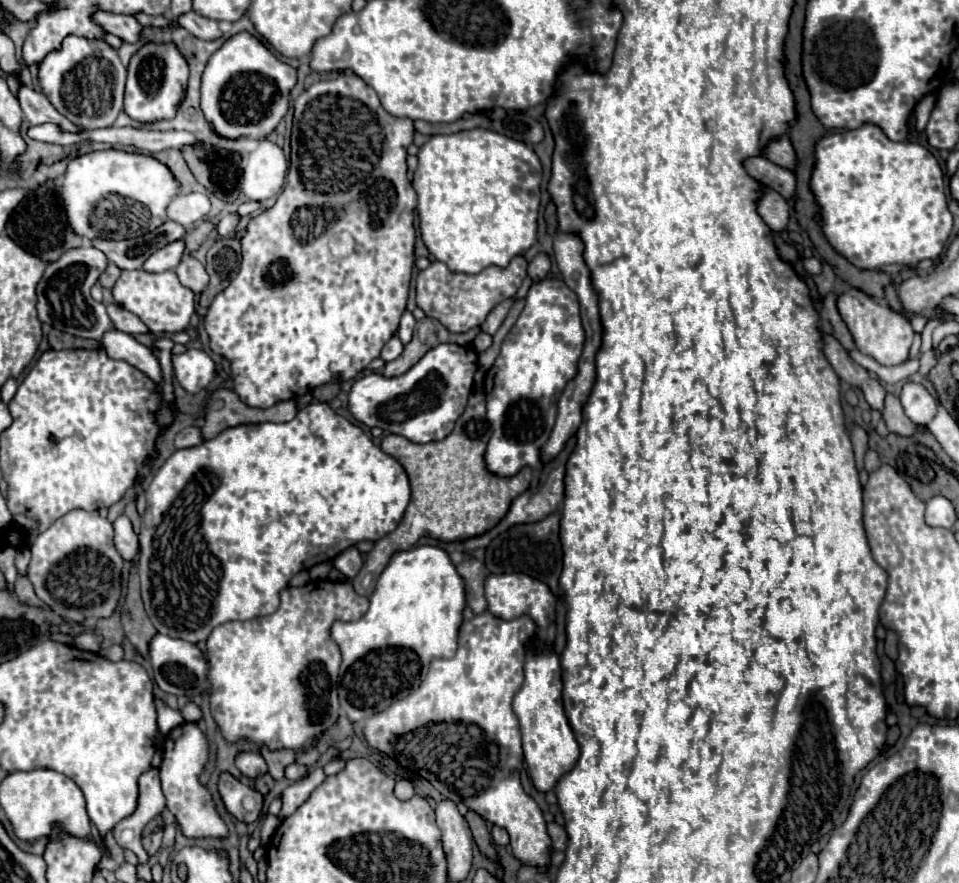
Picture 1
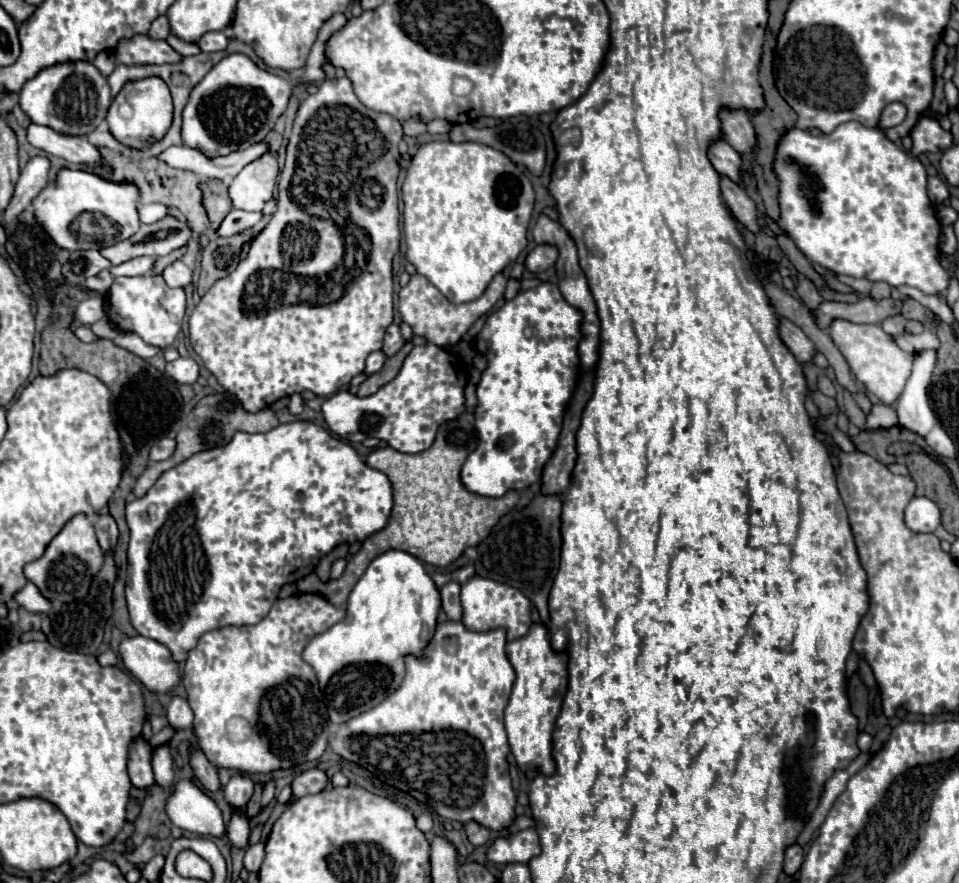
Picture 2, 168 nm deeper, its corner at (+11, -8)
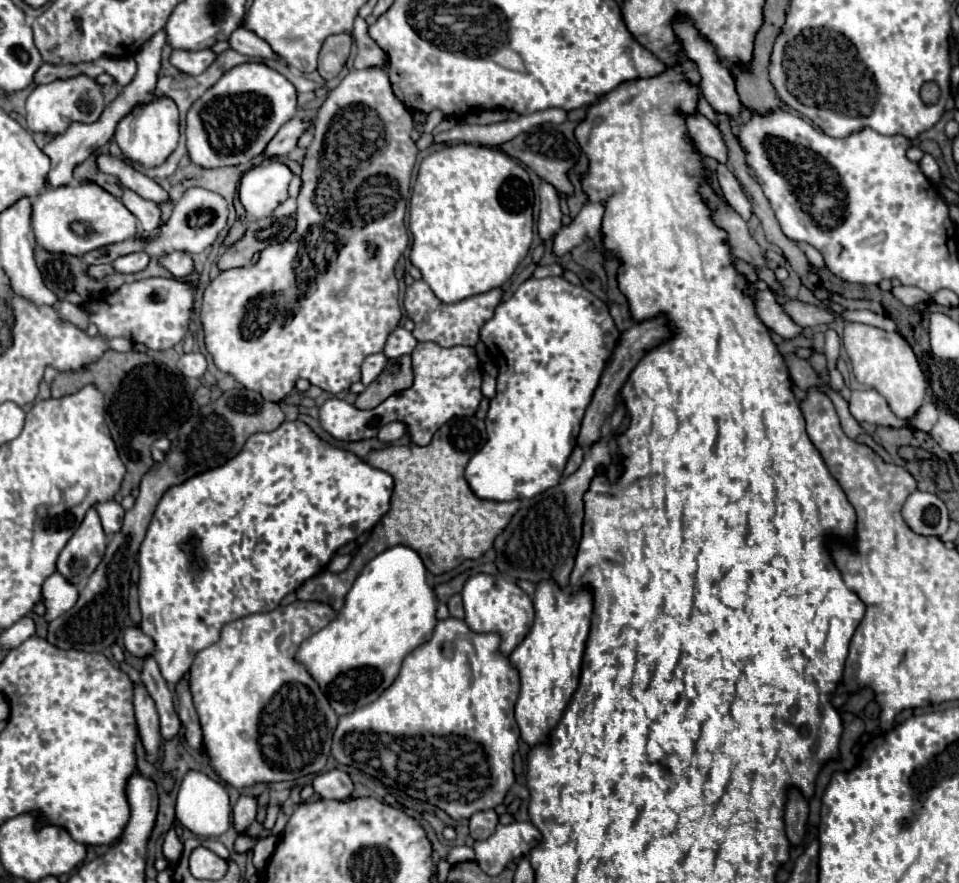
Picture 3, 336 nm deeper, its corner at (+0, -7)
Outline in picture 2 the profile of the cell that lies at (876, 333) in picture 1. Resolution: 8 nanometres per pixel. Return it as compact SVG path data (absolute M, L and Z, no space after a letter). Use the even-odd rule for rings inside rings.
M835 320L829 326L829 334L833 338L833 344L845 356L855 380L861 382L881 402L885 402L885 404L897 402L897 398L901 396L905 382L911 374L913 354L907 354L905 350L901 350L895 344L895 340L877 324L853 324L847 320Z

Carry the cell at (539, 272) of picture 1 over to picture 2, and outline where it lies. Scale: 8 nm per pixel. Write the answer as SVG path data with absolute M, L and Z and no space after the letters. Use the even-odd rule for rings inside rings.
M539 244L527 254L525 266L529 268L529 272L541 274L541 272L545 272L549 266L553 266L557 262L557 256L559 256L559 250L555 246Z

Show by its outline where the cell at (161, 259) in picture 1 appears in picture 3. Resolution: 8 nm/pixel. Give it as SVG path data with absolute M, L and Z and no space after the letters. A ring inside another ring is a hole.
M140 251L134 255L124 255L122 259L116 259L114 269L118 273L138 273L138 271L146 269L148 263L150 263L150 257L144 251Z

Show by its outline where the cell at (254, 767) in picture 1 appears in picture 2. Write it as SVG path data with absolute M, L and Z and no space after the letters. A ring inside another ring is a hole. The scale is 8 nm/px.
M235 774L235 776L231 776L231 780L229 780L229 784L225 786L223 794L225 794L225 802L227 802L231 808L243 810L245 804L249 802L249 798L253 796L253 782L251 782L251 778L247 778L247 776Z

